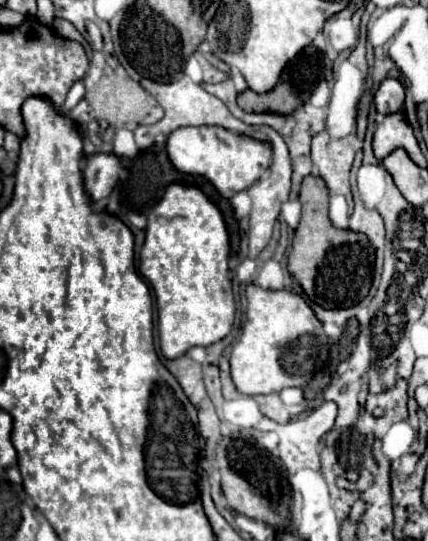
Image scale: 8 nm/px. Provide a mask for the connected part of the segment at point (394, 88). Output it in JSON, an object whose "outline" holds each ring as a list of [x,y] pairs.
{"outline":[[[385,78],[375,94],[375,108],[379,114],[395,114],[403,110],[405,88],[397,78]]]}

